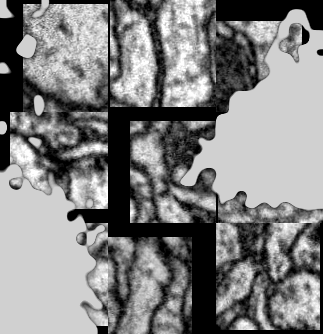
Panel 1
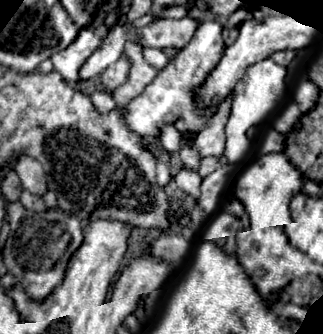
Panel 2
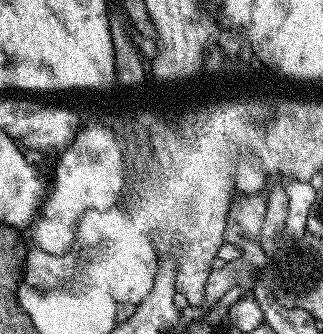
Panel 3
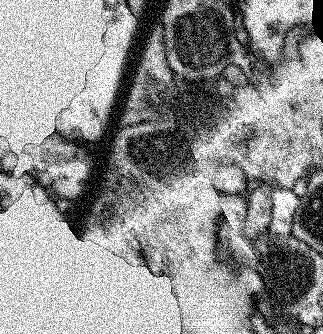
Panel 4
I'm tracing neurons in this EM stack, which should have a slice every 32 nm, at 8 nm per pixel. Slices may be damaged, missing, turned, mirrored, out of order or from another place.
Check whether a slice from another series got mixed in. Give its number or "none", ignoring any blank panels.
none

